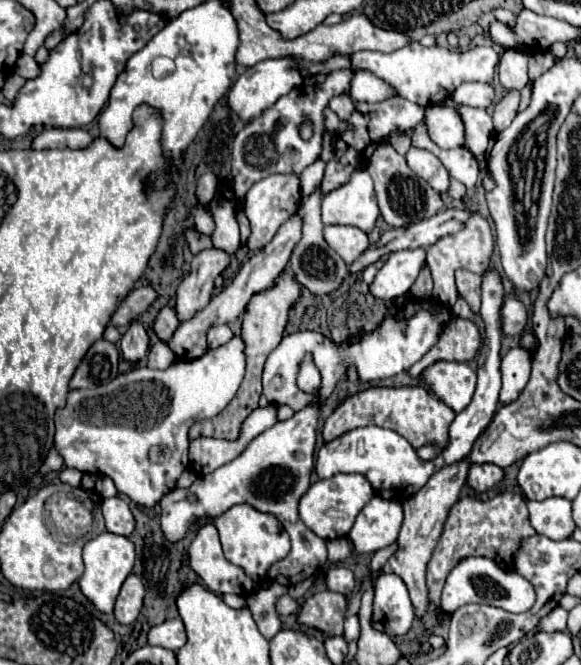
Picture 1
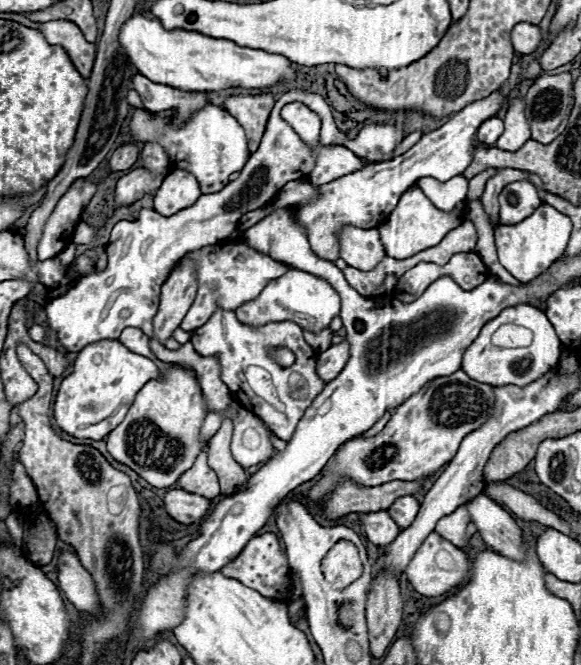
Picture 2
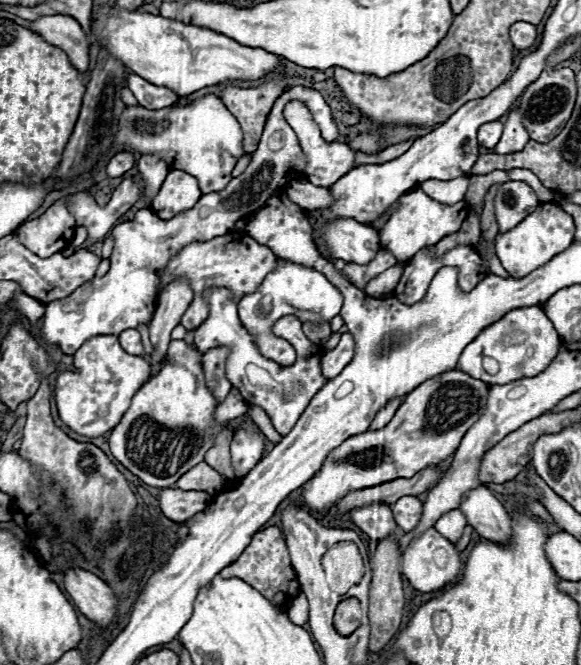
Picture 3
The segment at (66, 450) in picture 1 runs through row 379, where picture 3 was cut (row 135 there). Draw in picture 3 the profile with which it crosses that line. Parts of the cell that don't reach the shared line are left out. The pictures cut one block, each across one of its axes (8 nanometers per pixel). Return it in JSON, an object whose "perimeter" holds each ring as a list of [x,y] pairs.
{"perimeter":[[[202,96],[186,106],[168,106],[162,110],[146,110],[128,106],[114,134],[112,152],[132,150],[138,154],[160,154],[172,170],[184,170],[198,178],[200,190],[220,192],[232,180],[232,170],[246,154],[242,150],[242,128],[216,96]]]}

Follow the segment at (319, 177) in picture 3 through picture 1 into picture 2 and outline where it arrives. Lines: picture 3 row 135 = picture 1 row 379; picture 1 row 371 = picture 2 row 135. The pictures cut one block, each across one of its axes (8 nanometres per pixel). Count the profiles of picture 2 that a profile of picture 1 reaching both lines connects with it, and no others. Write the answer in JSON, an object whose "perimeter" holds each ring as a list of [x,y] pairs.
{"perimeter":[[[294,102],[294,104],[286,104],[282,108],[282,118],[298,132],[298,136],[314,146],[318,142],[318,132],[320,132],[320,118],[308,110],[304,104]]]}

